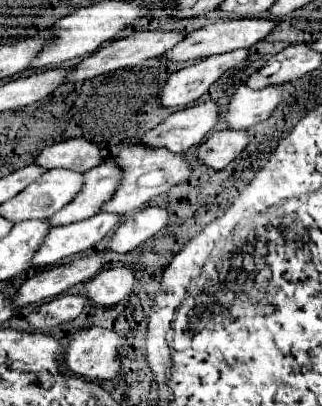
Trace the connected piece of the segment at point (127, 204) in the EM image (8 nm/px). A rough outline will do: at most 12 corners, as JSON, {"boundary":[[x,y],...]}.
{"boundary":[[124,147],[114,197],[100,211],[128,215],[192,173],[184,155]]}

